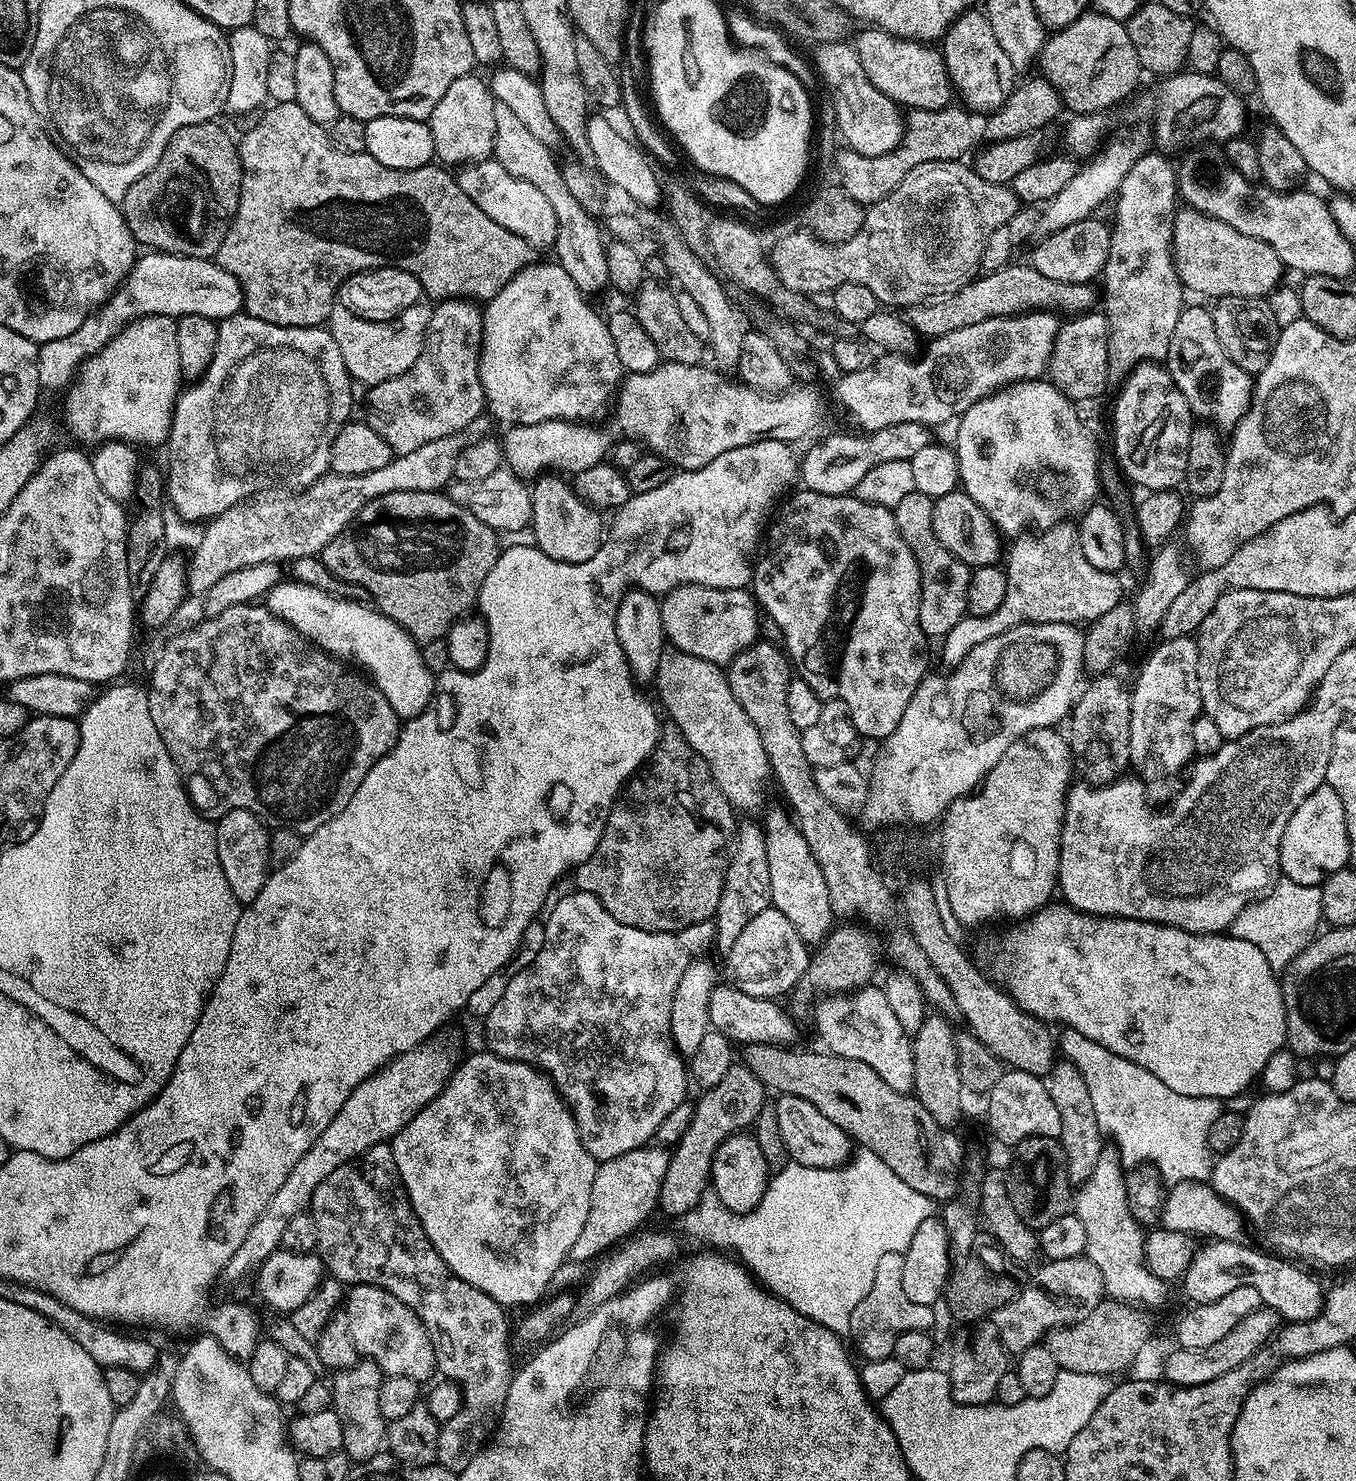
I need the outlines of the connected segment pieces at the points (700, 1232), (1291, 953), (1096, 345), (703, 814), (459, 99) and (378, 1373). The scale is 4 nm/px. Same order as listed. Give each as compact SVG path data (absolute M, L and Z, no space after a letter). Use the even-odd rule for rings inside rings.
M857 1147L850 1159L838 1168L807 1168L789 1162L769 1179L762 1202L749 1212L726 1210L715 1192L705 1191L697 1204L679 1217L678 1224L684 1227L685 1237L697 1236L704 1243L701 1245L735 1257L761 1288L784 1300L795 1312L840 1334L847 1329L854 1306L870 1294L878 1258L891 1252L902 1254L908 1249L914 1230L918 1230L922 1222L933 1219L932 1208L934 1201L906 1186L874 1150Z
M1280 878L1264 897L1247 904L1238 913L1230 932L1231 935L1258 946L1258 950L1266 954L1266 962L1270 962L1272 968L1283 970L1311 940L1316 939L1322 928L1323 915L1322 894L1319 887L1299 885Z
M1093 310L1063 321L1056 336L1056 350L1050 365L1052 385L1073 402L1092 400L1110 384L1108 378L1108 319L1103 311Z
M665 723L660 733L660 740L656 743L656 749L649 756L647 764L644 765L639 775L624 785L616 803L608 809L604 829L602 830L602 838L594 850L594 854L590 854L590 858L586 858L586 862L582 862L574 869L574 877L576 876L575 887L579 891L594 894L598 898L598 902L602 902L604 909L614 918L618 918L618 922L622 922L626 926L634 926L638 930L677 932L686 926L709 923L715 917L718 902L722 898L722 886L726 878L728 858L730 849L734 844L737 827L738 816L734 811L734 805L724 797L722 790L718 790L716 779L712 777L712 771L708 769L708 763L692 749L690 742L686 742L684 733L679 732L675 724Z
M476 74L457 78L446 89L446 94L438 98L438 106L434 106L426 121L430 126L430 134L434 134L435 159L444 166L467 166L477 164L479 160L489 159L493 155L496 133L496 104L487 79L479 80Z
M357 1359L354 1366L343 1368L331 1377L332 1408L342 1422L342 1451L349 1461L374 1458L386 1444L386 1421L378 1407L378 1390L385 1374L373 1360Z

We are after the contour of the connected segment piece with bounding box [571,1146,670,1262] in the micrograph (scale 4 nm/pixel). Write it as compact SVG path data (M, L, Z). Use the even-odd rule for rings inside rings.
M645 1146L613 1160L603 1161L597 1167L594 1190L590 1190L590 1215L586 1218L586 1226L582 1226L582 1234L578 1234L578 1239L574 1241L573 1261L595 1261L603 1257L643 1225L640 1223L651 1214L652 1208L654 1212L660 1199L660 1187L666 1178L669 1155L667 1147Z

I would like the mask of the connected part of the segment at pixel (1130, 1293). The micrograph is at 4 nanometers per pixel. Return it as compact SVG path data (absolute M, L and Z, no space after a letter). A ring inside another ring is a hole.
M1115 1151L1101 1152L1090 1178L1074 1192L1074 1215L1082 1222L1084 1252L1102 1274L1105 1293L1121 1304L1141 1309L1160 1307L1168 1296L1169 1285L1162 1278L1150 1274L1144 1264L1145 1229L1130 1214L1124 1178L1126 1172Z

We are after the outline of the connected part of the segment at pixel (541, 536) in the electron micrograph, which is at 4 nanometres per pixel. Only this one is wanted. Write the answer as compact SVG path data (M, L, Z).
M541 474L531 481L532 522L531 529L536 539L535 547L541 548L550 558L558 562L586 562L598 554L601 543L606 535L605 521L600 521L601 513L591 508L572 488L571 483L560 474Z

